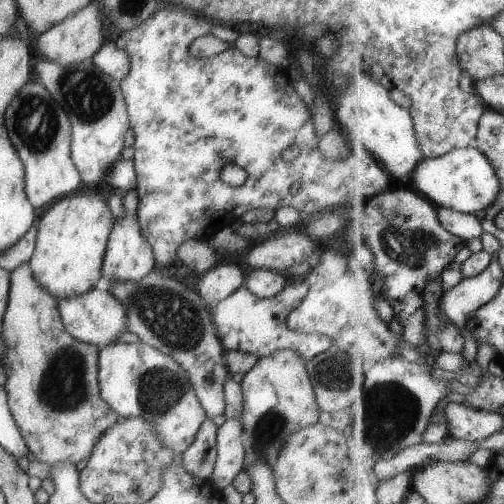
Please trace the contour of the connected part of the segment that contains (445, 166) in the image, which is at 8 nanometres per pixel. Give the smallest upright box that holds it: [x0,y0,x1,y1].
[411,146,502,214]

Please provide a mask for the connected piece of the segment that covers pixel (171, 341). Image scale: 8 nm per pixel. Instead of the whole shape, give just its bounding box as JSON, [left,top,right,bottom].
[108,268,230,416]

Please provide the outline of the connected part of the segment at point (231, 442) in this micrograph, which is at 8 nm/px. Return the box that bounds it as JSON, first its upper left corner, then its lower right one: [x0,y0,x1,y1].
[211,418,246,490]

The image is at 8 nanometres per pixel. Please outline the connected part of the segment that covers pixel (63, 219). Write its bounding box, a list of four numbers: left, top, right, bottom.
[29,189,115,300]

